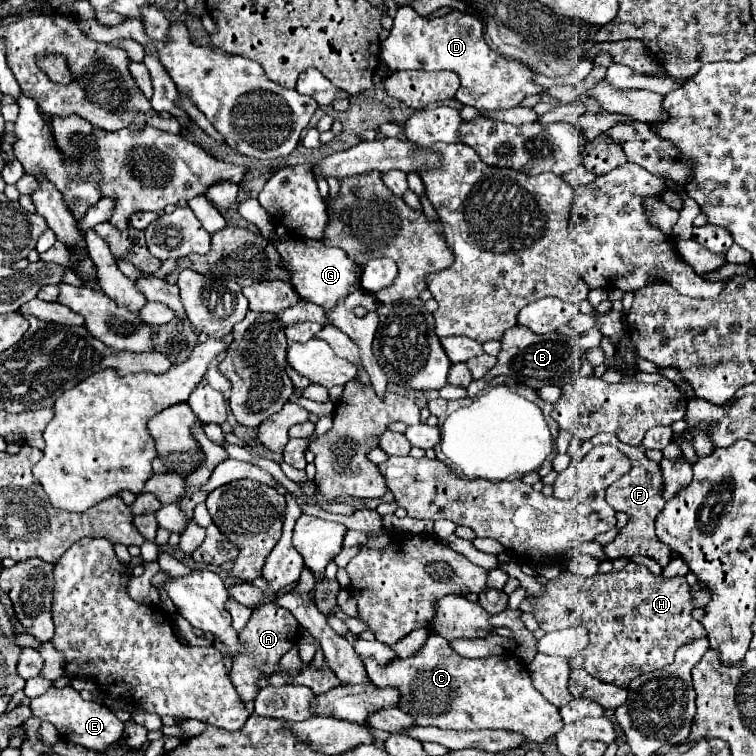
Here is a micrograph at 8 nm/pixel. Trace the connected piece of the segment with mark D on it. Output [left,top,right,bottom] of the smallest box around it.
[382,6,544,110]

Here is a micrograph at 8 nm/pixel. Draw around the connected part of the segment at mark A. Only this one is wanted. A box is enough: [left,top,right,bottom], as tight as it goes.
[230,602,300,704]

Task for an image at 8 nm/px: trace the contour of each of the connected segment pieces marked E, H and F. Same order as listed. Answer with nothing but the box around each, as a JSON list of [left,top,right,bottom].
[[30,686,124,752],[534,562,706,688],[554,434,672,568]]

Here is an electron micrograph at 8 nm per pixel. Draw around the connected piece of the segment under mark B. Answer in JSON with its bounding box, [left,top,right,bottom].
[466,326,592,396]

